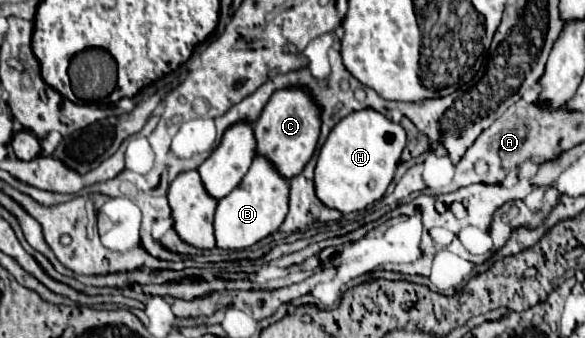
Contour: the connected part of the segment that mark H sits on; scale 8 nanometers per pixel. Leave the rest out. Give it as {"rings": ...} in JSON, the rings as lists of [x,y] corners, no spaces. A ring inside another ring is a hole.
{"rings":[[[359,110],[345,116],[323,144],[315,166],[315,194],[327,208],[351,214],[377,202],[393,180],[405,148],[405,130],[375,110]]]}

